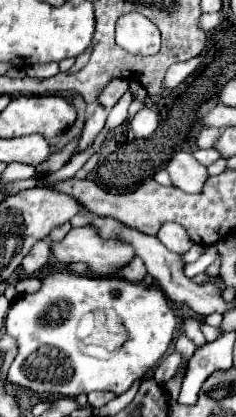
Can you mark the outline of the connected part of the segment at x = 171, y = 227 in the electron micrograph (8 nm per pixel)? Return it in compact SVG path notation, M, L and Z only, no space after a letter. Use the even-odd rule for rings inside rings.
M164 223L156 237L166 245L166 249L170 249L170 251L174 251L174 253L184 255L184 253L190 249L190 237L188 237L188 233L182 229L182 225Z

